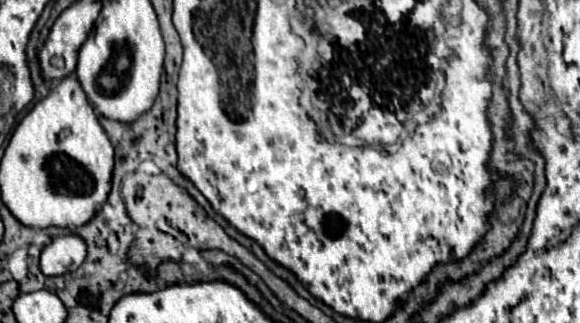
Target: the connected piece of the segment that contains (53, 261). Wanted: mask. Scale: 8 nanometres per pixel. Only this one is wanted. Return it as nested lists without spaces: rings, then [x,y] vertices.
[[[78,236],[54,238],[48,246],[44,246],[40,254],[40,270],[46,276],[62,276],[74,272],[82,266],[86,258],[86,244]]]

